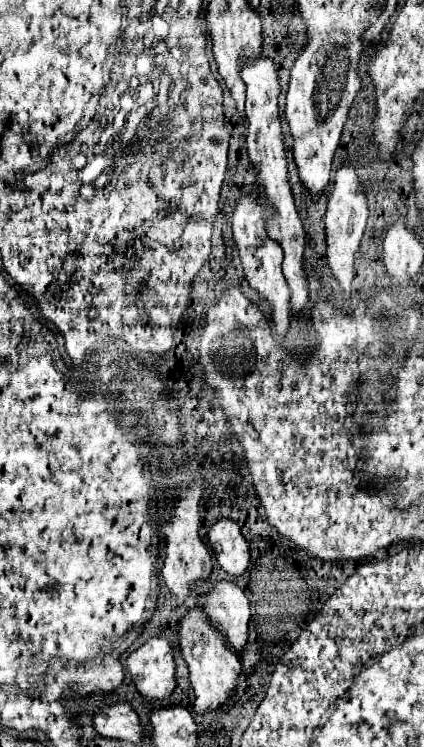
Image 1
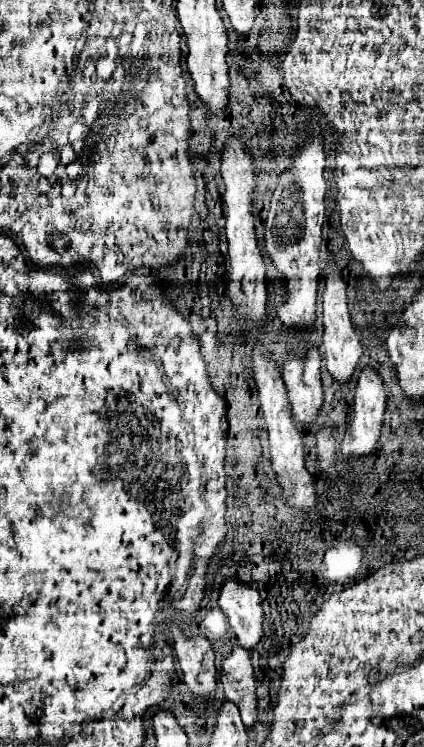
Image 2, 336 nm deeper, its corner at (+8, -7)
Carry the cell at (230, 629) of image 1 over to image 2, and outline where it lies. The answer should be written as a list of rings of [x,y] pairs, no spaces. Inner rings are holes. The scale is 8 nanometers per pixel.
[[[235,646],[233,654],[223,662],[221,682],[225,688],[225,700],[237,704],[245,728],[253,728],[257,722],[257,696],[255,674],[247,650]]]

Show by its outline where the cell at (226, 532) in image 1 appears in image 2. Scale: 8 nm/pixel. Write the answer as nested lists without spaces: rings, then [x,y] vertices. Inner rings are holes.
[[[229,580],[221,588],[219,606],[231,622],[237,642],[245,650],[253,650],[263,638],[263,608],[255,588],[237,580]]]

